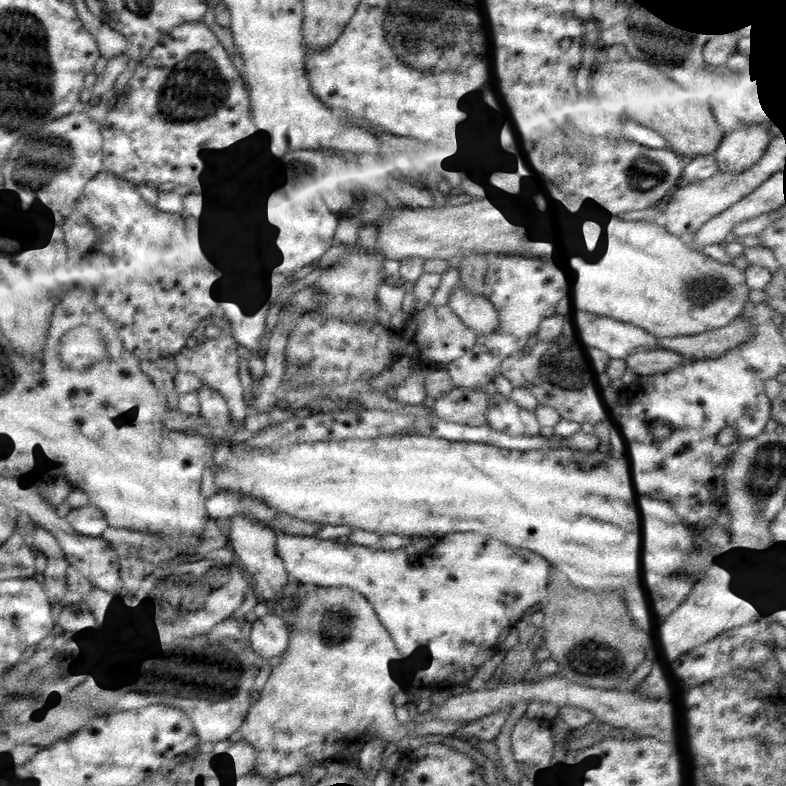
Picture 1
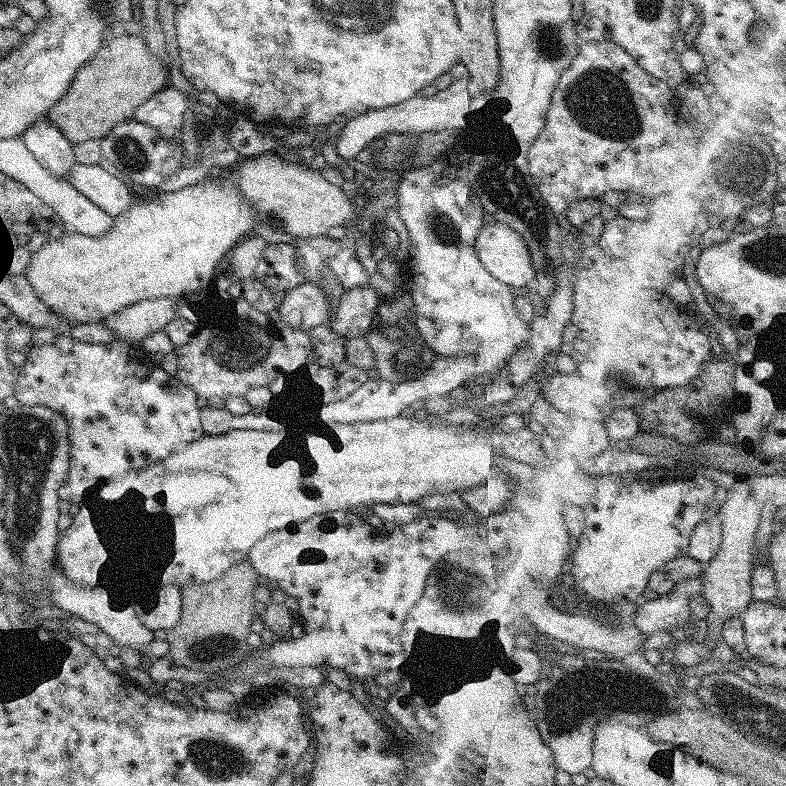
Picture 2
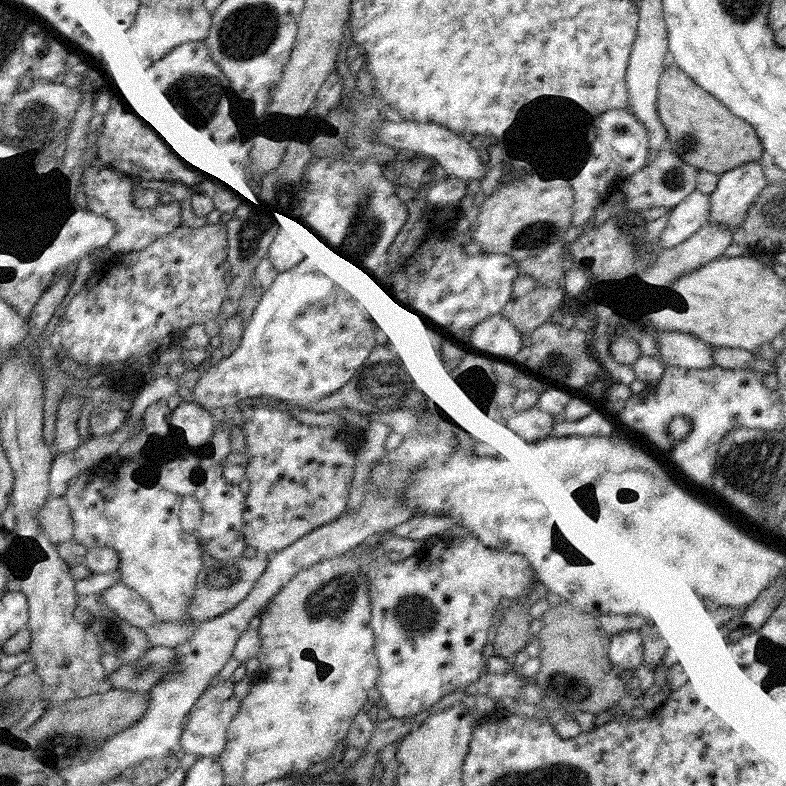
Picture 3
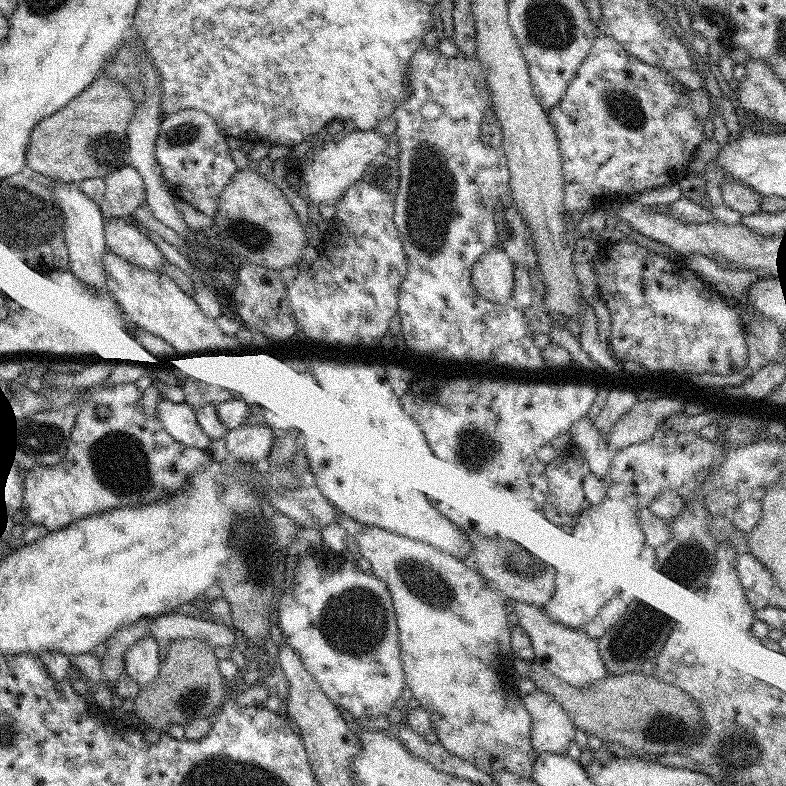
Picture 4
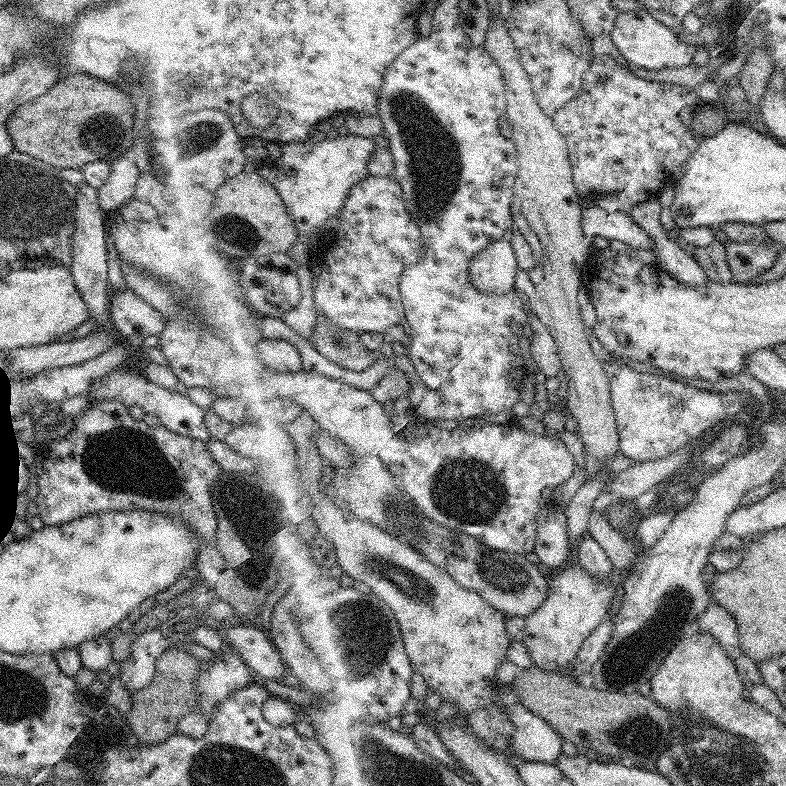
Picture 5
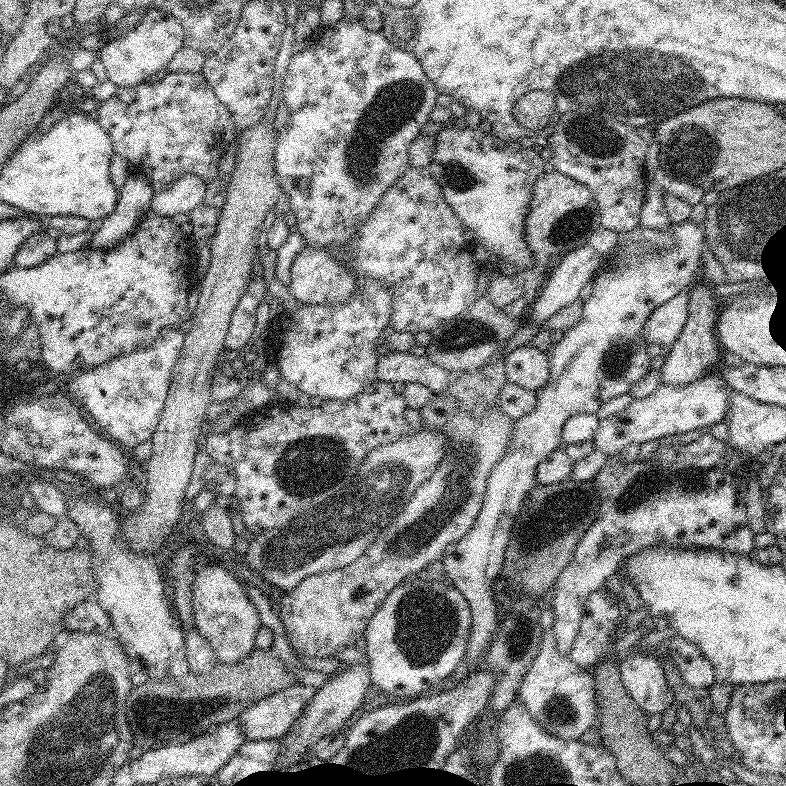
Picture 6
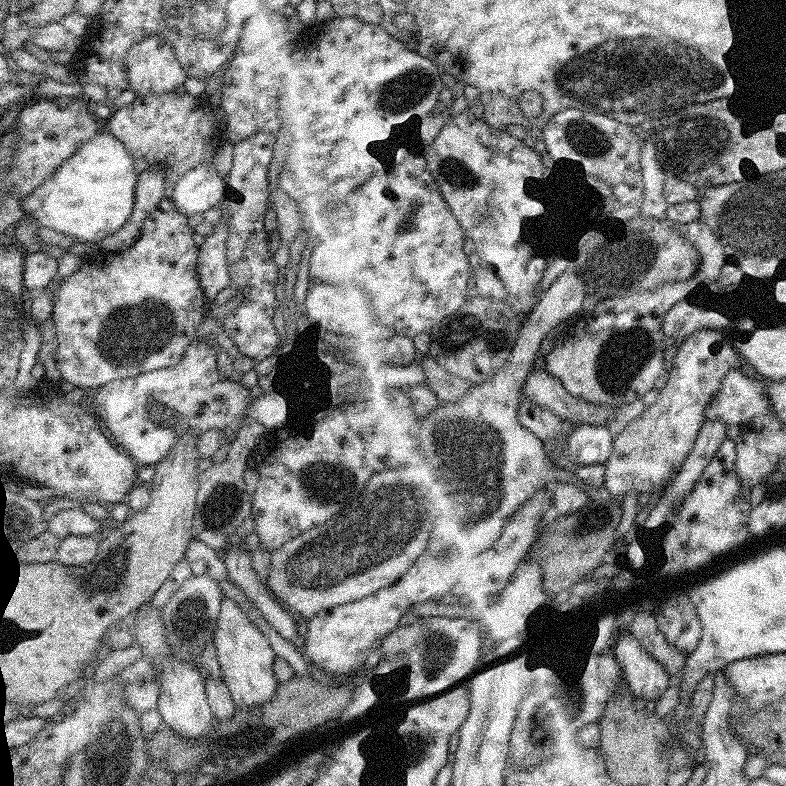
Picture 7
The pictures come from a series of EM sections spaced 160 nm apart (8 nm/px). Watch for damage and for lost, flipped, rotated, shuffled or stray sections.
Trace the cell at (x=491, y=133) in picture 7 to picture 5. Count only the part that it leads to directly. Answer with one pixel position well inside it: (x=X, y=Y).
(x=314, y=180)

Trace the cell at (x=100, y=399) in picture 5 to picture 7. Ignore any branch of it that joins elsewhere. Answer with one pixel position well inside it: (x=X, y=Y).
(x=738, y=399)

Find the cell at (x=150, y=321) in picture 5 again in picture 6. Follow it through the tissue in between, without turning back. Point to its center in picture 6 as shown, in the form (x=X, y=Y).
(x=663, y=327)

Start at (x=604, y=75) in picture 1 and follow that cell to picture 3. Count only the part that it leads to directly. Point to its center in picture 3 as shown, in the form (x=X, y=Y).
(x=701, y=131)

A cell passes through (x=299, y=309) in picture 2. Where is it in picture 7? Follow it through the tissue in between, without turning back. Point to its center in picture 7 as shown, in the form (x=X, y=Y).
(x=541, y=388)

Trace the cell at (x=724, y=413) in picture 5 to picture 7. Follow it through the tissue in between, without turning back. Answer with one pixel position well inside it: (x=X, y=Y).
(x=143, y=413)

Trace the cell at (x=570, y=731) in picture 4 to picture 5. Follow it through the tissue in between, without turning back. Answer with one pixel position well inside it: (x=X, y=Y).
(x=534, y=740)

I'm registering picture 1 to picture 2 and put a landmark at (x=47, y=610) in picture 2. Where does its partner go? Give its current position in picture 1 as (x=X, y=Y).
(x=732, y=637)

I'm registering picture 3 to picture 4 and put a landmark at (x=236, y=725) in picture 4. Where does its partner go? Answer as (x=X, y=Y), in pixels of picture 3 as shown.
(x=530, y=722)

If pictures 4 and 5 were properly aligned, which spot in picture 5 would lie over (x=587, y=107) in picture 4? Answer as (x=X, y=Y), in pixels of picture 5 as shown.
(x=590, y=111)

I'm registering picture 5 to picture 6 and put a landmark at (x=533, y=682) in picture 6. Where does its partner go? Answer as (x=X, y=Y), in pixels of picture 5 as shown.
(x=241, y=682)

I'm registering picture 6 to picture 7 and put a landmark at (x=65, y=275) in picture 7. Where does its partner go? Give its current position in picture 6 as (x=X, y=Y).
(x=60, y=262)

